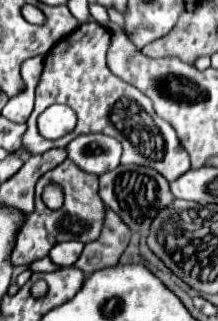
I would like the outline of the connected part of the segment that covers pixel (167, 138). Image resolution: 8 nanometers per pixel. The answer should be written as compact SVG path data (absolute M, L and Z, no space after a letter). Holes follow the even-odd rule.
M86 22L80 24L76 32L62 38L44 56L44 70L36 86L36 106L26 122L28 130L22 136L22 150L36 156L58 146L68 146L82 134L106 134L122 144L122 164L142 164L154 168L162 172L168 182L172 182L190 170L190 156L178 142L174 128L154 112L150 100L138 88L126 84L110 72L106 66L108 46L110 32L96 22ZM52 104L68 104L76 112L78 124L70 134L58 140L44 140L36 128L36 120Z

